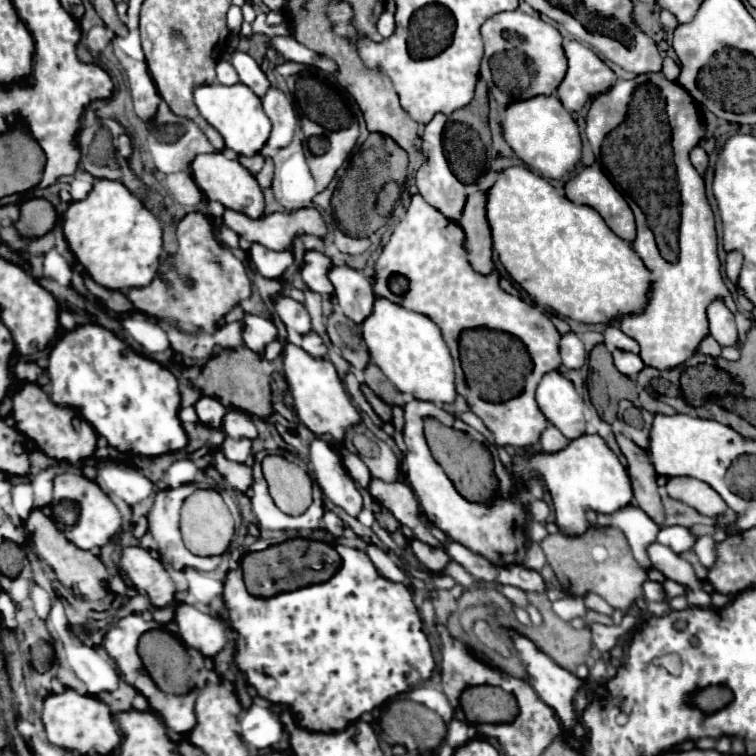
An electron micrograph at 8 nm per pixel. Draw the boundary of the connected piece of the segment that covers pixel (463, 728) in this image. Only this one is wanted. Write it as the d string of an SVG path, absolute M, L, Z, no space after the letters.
M452 719L452 721L448 723L446 743L448 743L452 749L458 749L458 747L466 745L468 741L470 741L470 737L468 737L468 723L458 721L458 719Z

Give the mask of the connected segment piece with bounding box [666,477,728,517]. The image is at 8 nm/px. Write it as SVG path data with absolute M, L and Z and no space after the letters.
M670 477L666 491L670 497L692 505L708 517L718 517L728 511L724 499L710 485L704 485L704 481L696 481L694 477Z

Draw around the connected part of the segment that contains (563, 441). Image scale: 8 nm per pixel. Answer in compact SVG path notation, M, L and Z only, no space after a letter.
M548 425L540 435L540 445L546 453L556 453L568 445L568 439L554 425Z

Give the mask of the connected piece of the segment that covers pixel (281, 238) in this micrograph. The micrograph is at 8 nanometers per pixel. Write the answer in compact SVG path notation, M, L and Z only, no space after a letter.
M302 207L302 209L296 209L292 213L270 213L270 215L264 215L264 217L256 219L256 221L250 219L250 217L244 217L244 213L228 209L222 215L222 225L230 227L232 231L236 231L246 241L250 241L250 243L256 241L256 243L260 243L260 245L264 245L264 247L268 247L272 251L284 251L284 249L288 249L294 243L294 239L300 237L300 235L314 235L316 239L324 239L326 237L324 217L314 207Z

